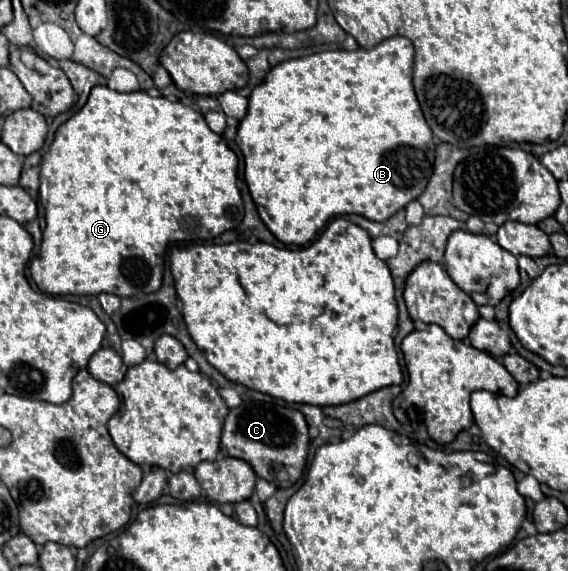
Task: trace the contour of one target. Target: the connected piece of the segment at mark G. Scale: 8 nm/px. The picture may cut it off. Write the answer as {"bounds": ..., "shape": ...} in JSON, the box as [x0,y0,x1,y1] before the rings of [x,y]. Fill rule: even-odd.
{"bounds":[29,85,244,297],"shape":[[[98,85],[90,91],[86,105],[72,115],[66,123],[62,123],[56,131],[54,143],[50,145],[48,155],[42,157],[40,163],[40,203],[46,209],[46,229],[43,230],[42,243],[39,253],[30,262],[29,270],[38,288],[53,296],[67,295],[98,295],[98,293],[114,293],[118,297],[136,297],[158,291],[162,285],[164,273],[164,253],[168,243],[174,241],[210,241],[224,231],[238,227],[244,219],[244,203],[240,191],[236,187],[236,171],[238,159],[234,151],[226,145],[222,135],[210,131],[204,121],[204,115],[180,101],[168,101],[166,97],[150,97],[144,91],[134,93],[118,93],[110,87]]]}

